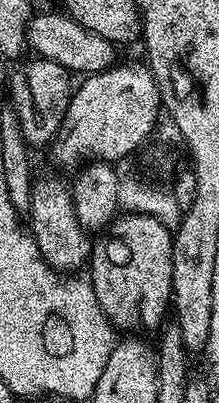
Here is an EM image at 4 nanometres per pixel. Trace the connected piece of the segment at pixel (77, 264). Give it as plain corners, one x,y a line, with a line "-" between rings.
45,176
34,183
31,206
27,213
27,228
39,246
39,254
57,272
77,274
88,265
94,241
75,216
73,194
66,181
64,184
53,176

